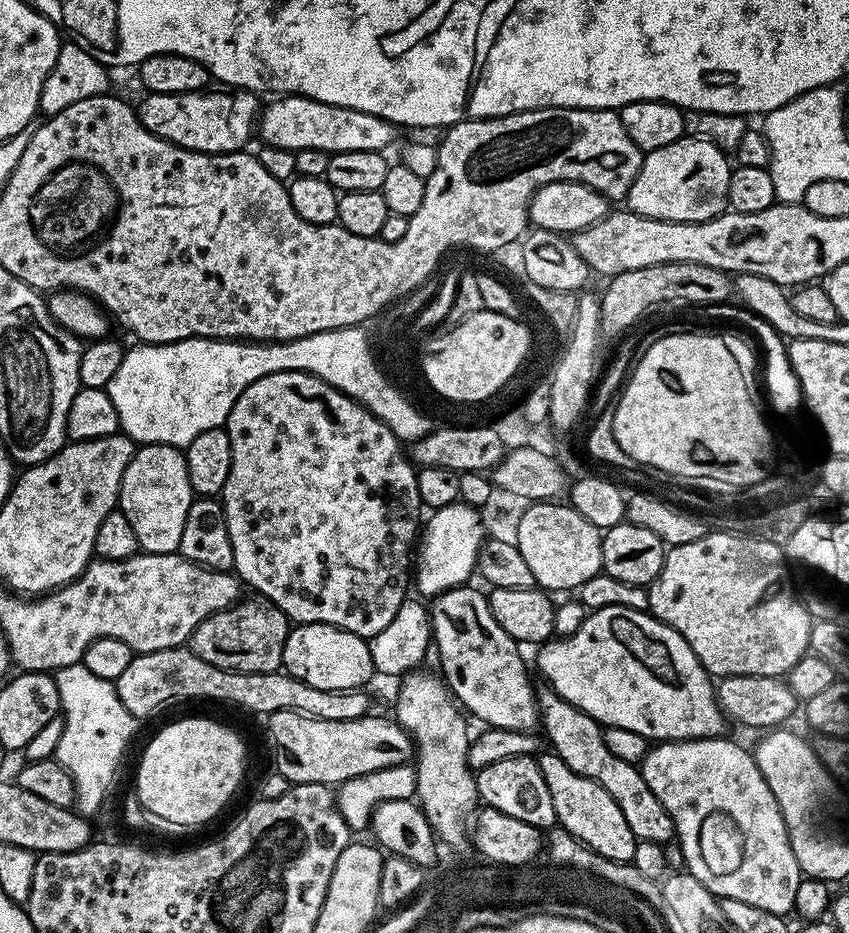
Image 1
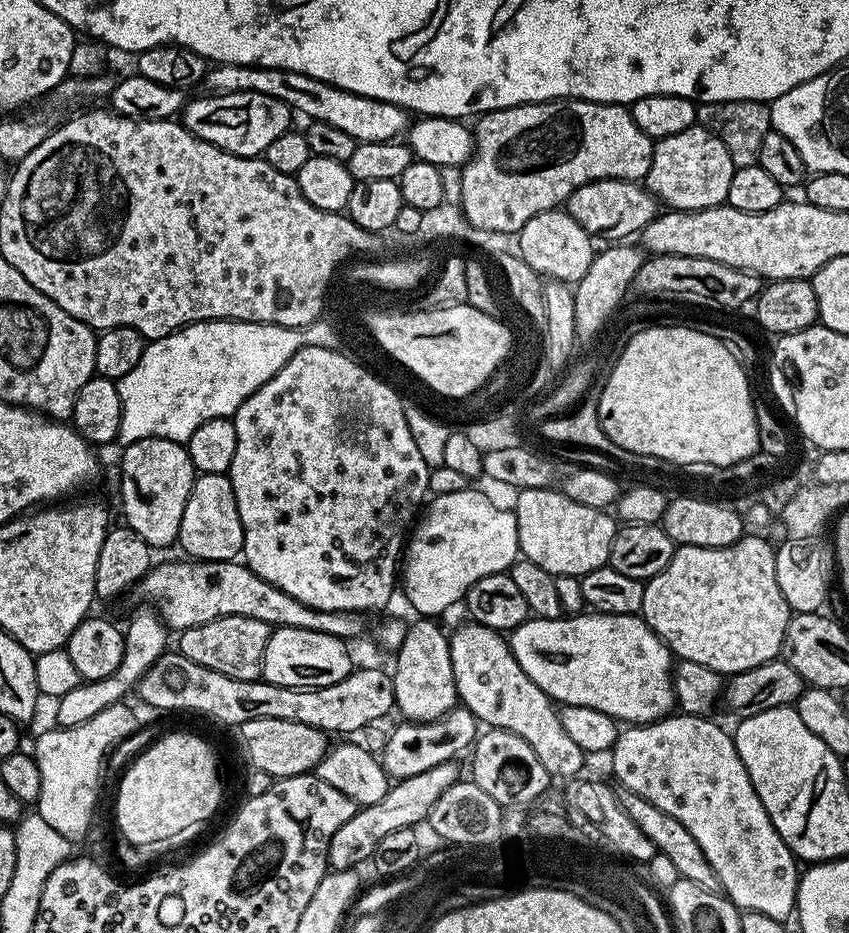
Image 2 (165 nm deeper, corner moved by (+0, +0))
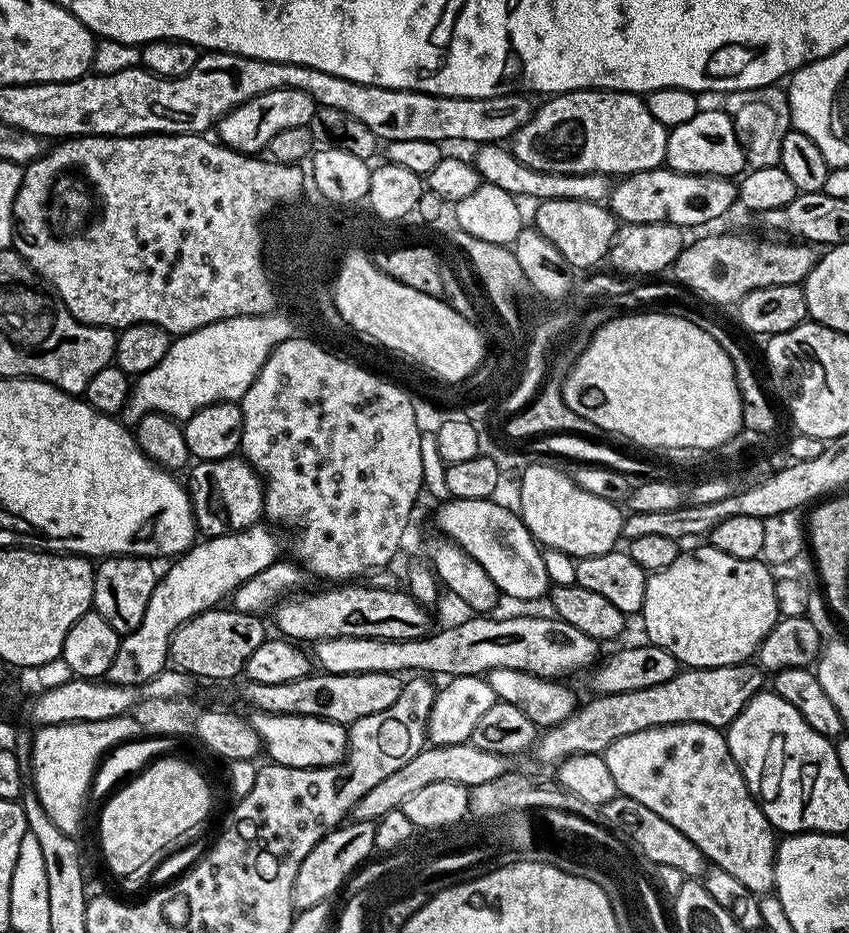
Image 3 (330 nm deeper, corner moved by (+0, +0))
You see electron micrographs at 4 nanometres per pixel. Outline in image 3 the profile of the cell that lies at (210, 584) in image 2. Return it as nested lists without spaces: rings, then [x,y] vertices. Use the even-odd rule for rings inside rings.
[[[348,582],[343,586],[327,588],[330,589],[326,592],[312,592],[309,596],[292,594],[276,605],[274,615],[281,637],[293,642],[315,642],[330,638],[417,640],[429,635],[429,609],[418,603],[407,591],[374,588],[364,582]]]

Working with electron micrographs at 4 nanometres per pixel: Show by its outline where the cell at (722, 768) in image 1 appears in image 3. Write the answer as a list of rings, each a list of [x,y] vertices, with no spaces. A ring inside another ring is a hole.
[[[705,724],[647,728],[618,738],[602,755],[619,795],[642,802],[670,826],[678,826],[702,850],[705,861],[734,874],[753,894],[773,891],[778,836],[748,789],[721,729]]]

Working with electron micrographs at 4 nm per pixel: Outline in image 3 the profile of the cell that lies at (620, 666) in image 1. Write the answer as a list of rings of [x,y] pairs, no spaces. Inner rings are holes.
[[[476,614],[472,620],[464,622],[462,626],[441,627],[437,631],[417,640],[375,640],[374,638],[318,640],[314,644],[316,648],[314,660],[323,671],[334,674],[358,674],[359,672],[432,674],[428,672],[437,672],[438,675],[444,676],[443,678],[451,678],[454,676],[484,676],[495,668],[509,668],[545,678],[566,678],[564,676],[578,671],[579,668],[591,669],[601,655],[601,645],[592,640],[590,634],[582,634],[582,630],[578,630],[572,624],[567,624],[559,618],[540,618],[529,615],[500,621],[488,614]]]

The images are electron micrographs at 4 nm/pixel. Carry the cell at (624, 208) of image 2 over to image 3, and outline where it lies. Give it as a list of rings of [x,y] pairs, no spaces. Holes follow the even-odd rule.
[[[661,166],[623,177],[613,187],[610,197],[612,213],[620,224],[666,222],[685,230],[700,228],[711,220],[720,220],[738,200],[738,184],[726,176],[686,174]]]

